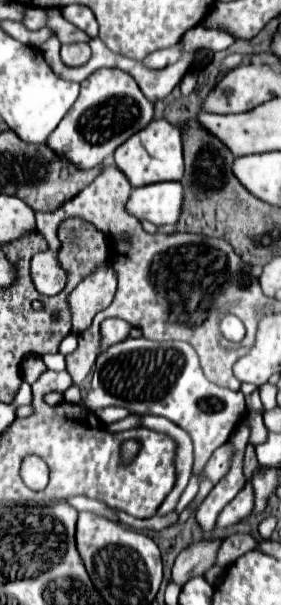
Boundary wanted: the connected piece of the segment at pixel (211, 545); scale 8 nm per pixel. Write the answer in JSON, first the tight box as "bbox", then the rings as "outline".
{"bbox":[170,540,220,586],"outline":[[[214,540],[214,542],[196,542],[186,550],[182,550],[174,562],[170,582],[184,586],[184,582],[188,582],[190,578],[204,574],[214,564],[218,546],[220,542]]]}

